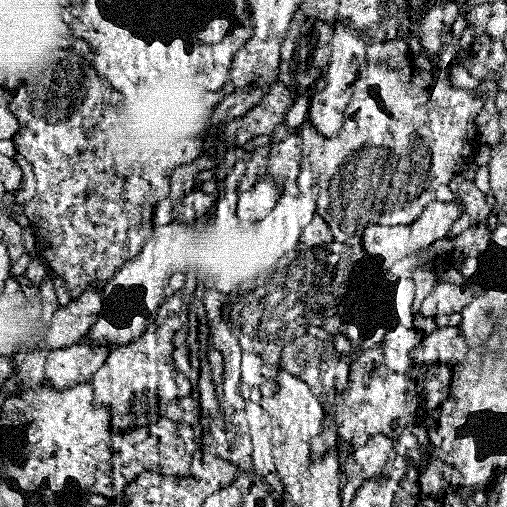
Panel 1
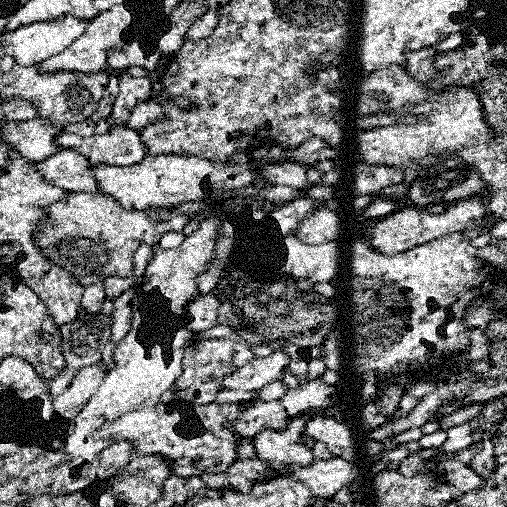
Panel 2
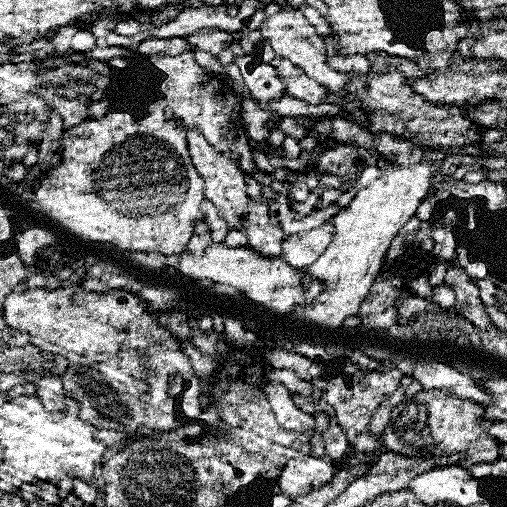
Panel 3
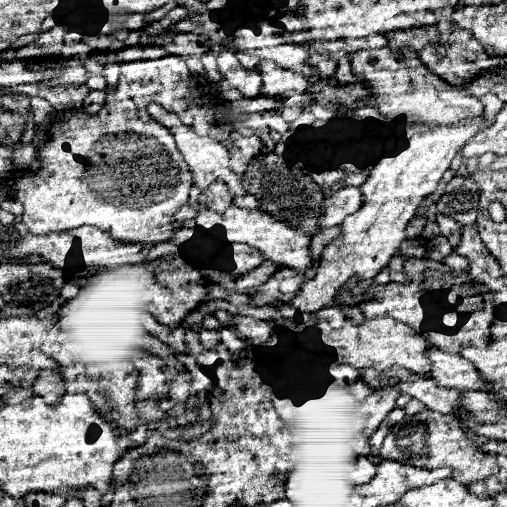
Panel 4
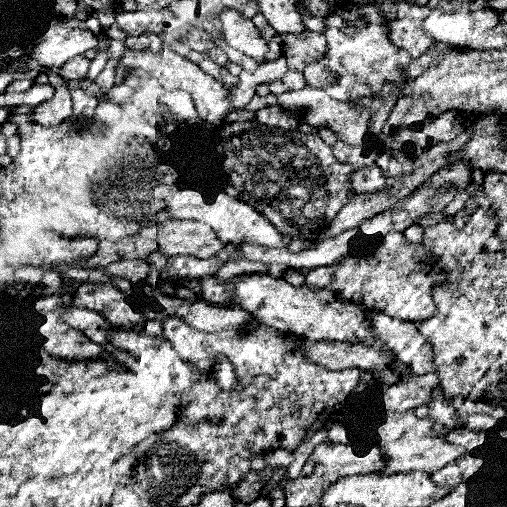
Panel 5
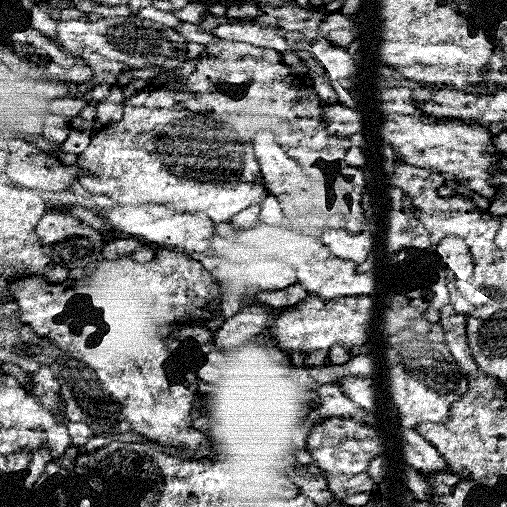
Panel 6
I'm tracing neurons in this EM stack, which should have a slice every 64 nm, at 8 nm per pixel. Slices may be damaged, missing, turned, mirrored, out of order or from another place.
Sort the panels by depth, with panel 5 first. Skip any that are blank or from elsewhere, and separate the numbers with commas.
5, 1, 2, 4, 3, 6

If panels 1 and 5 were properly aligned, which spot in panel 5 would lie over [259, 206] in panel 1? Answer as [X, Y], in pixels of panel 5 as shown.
[201, 236]

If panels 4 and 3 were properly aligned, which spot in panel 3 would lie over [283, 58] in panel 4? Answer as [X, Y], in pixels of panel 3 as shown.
[294, 56]

